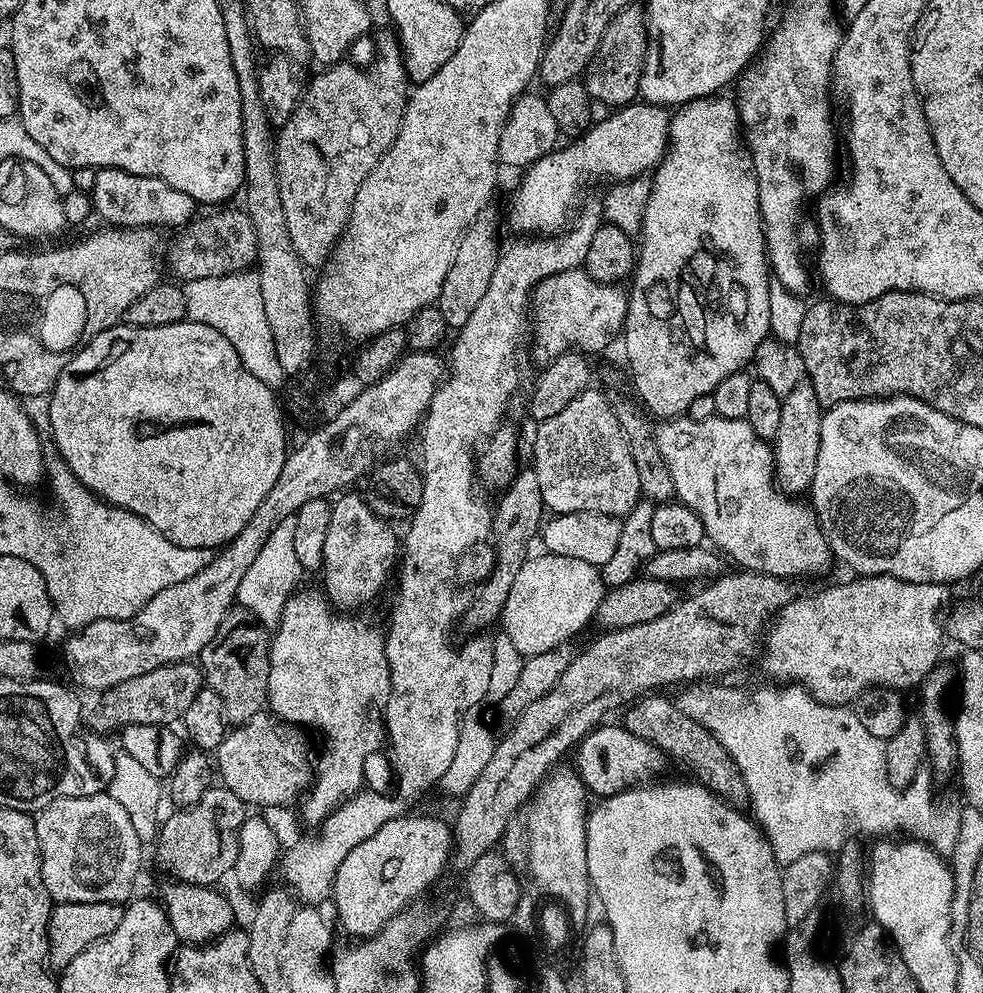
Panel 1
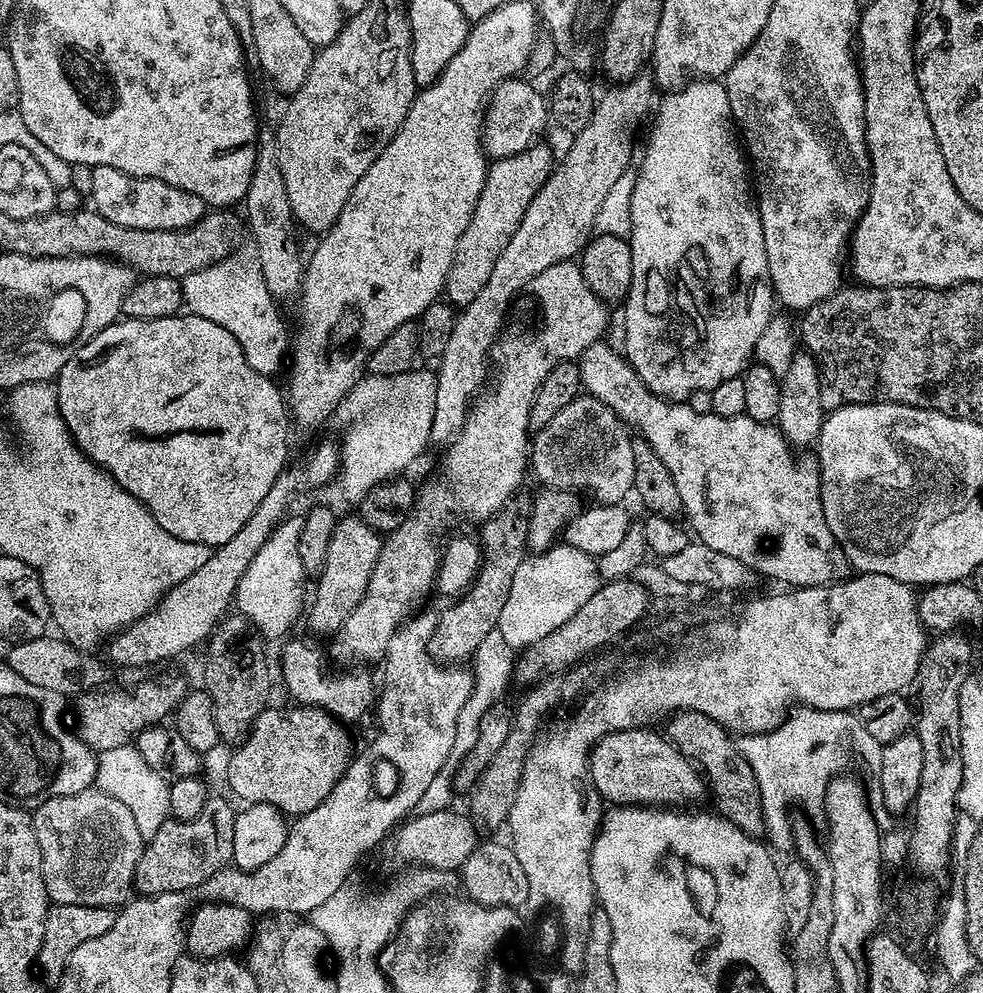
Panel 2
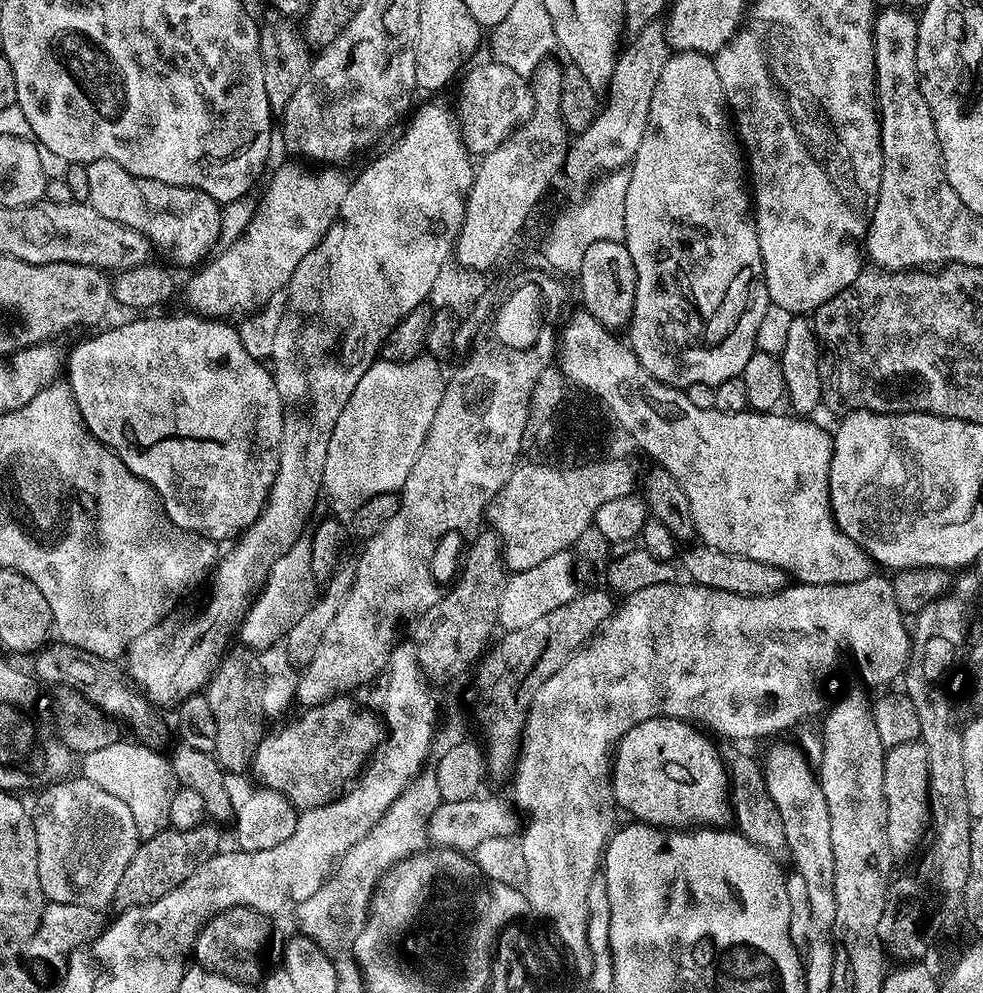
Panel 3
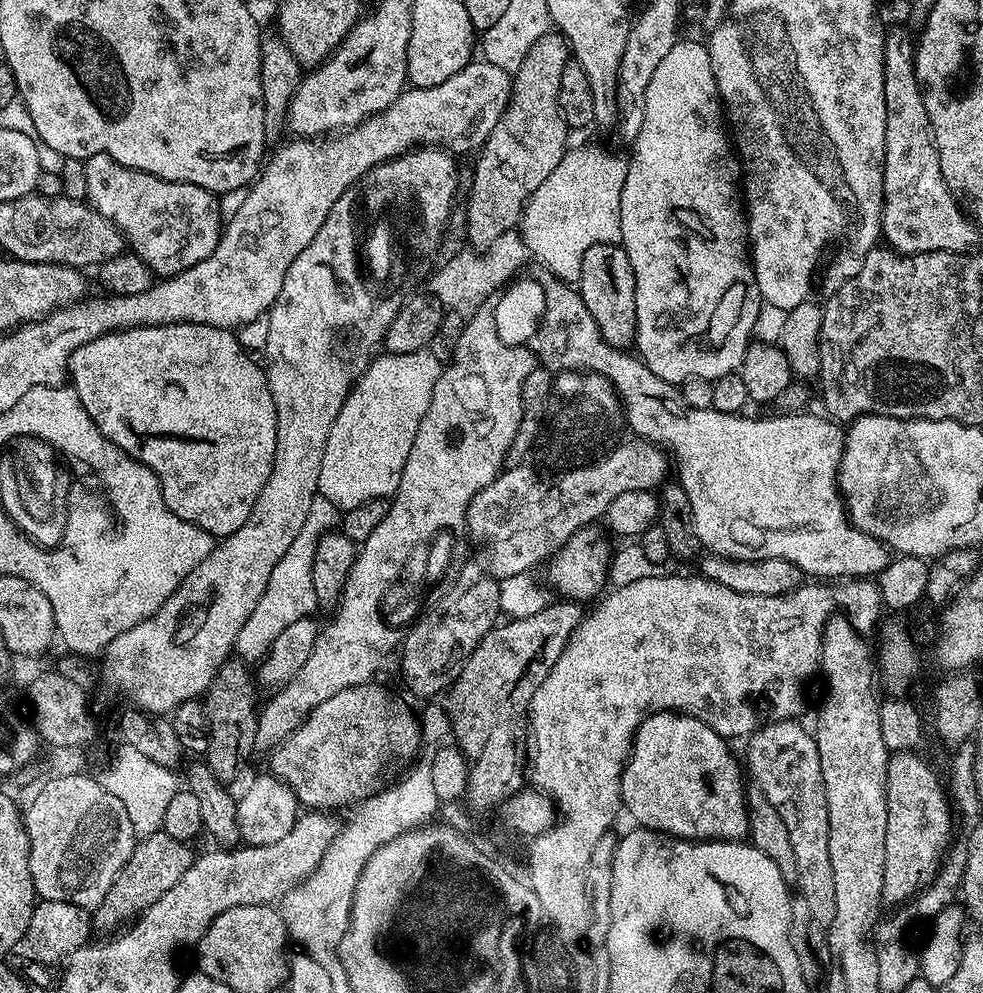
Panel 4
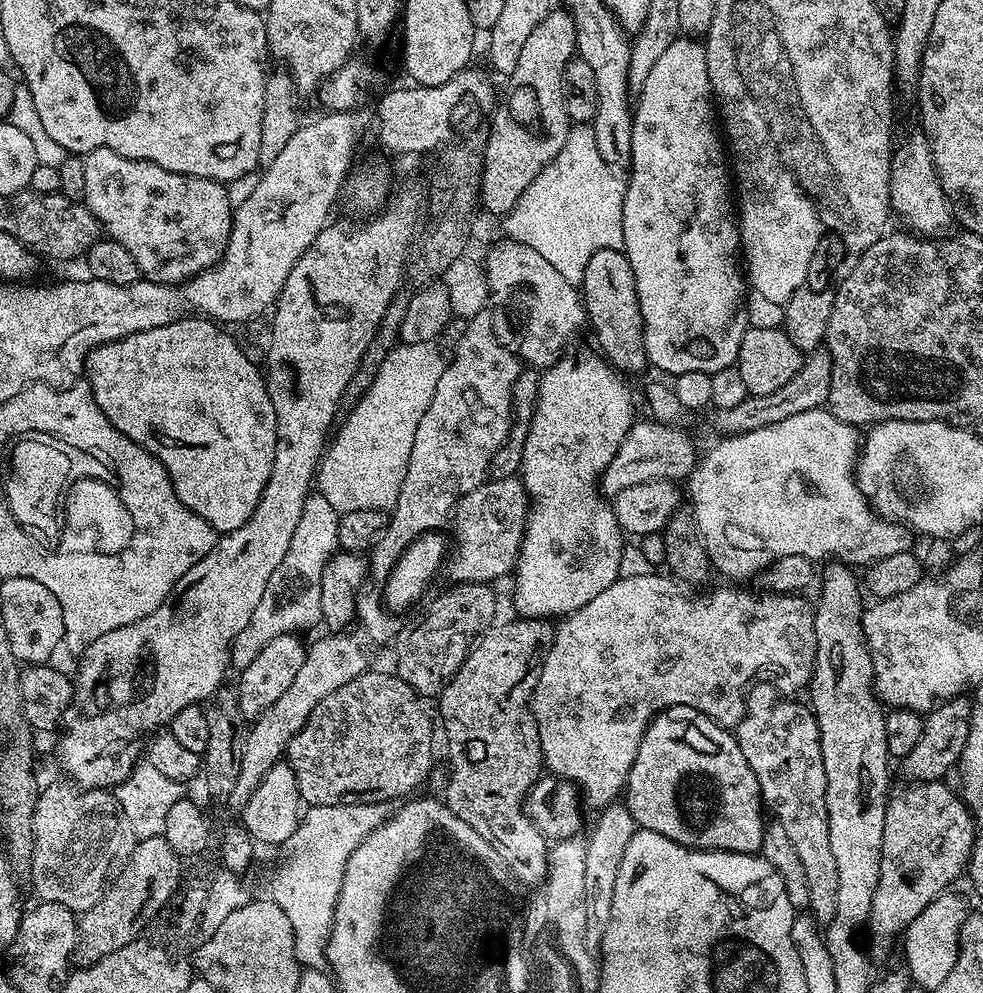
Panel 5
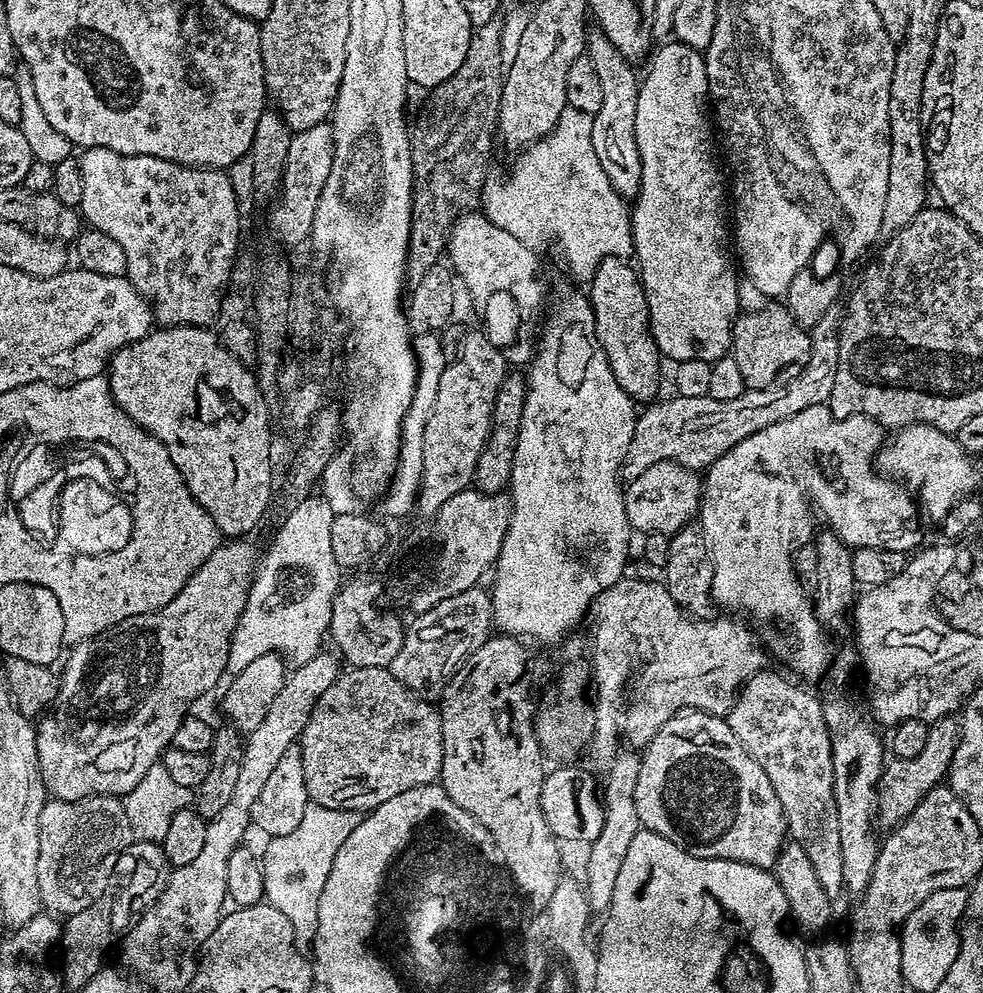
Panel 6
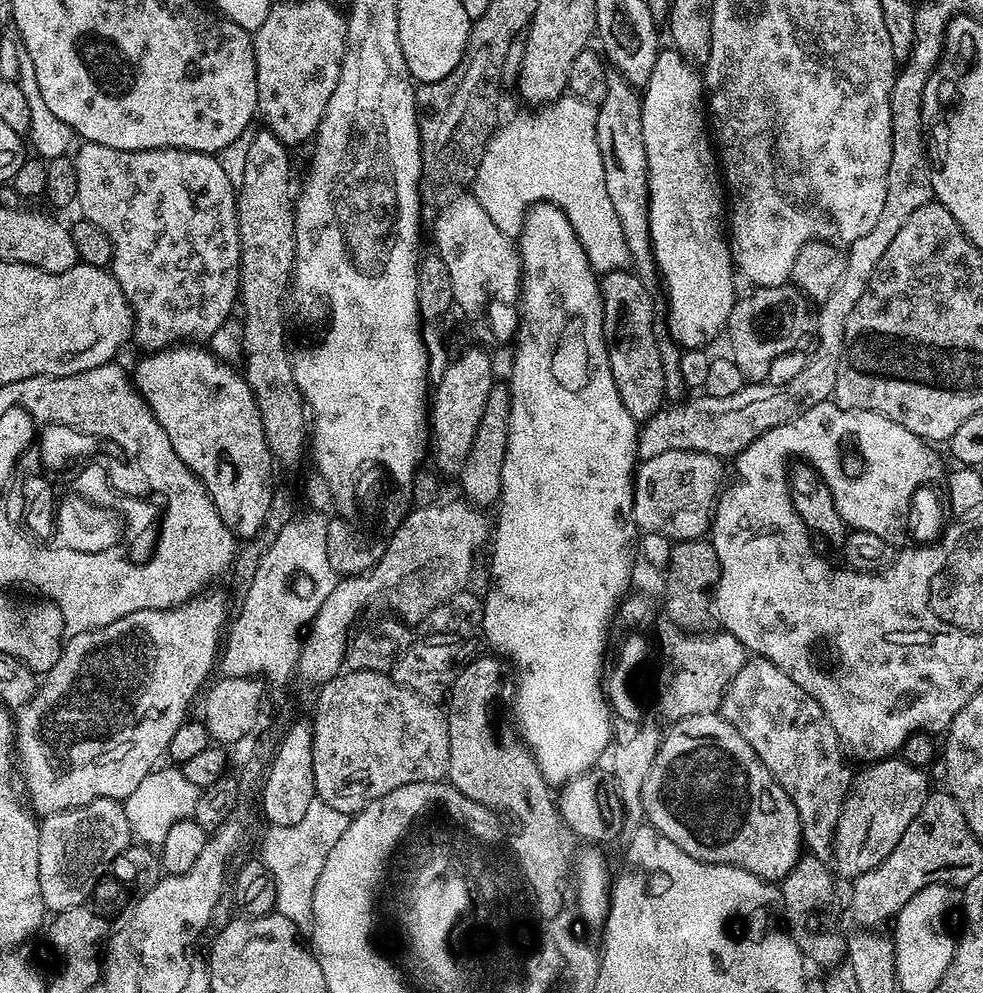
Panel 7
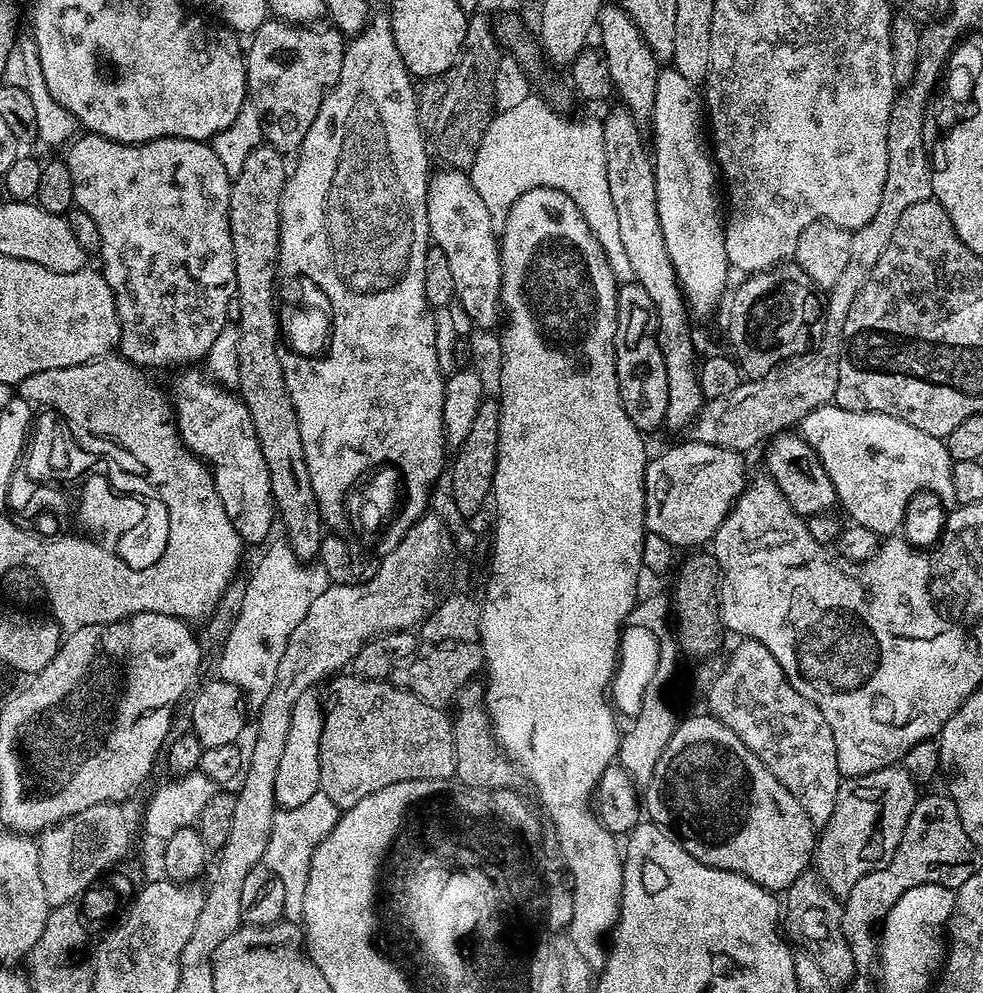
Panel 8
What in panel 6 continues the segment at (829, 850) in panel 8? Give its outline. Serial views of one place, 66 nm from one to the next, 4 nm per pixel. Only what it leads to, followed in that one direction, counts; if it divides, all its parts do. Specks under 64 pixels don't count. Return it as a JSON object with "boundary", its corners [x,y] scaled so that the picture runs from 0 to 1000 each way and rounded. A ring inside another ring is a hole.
{"boundary":[[[960,722],[945,730],[941,752],[933,762],[908,762],[900,768],[892,794],[892,825],[896,831],[901,831],[901,834],[910,833],[929,818],[942,799],[963,782],[975,745],[976,728],[969,722]]]}

